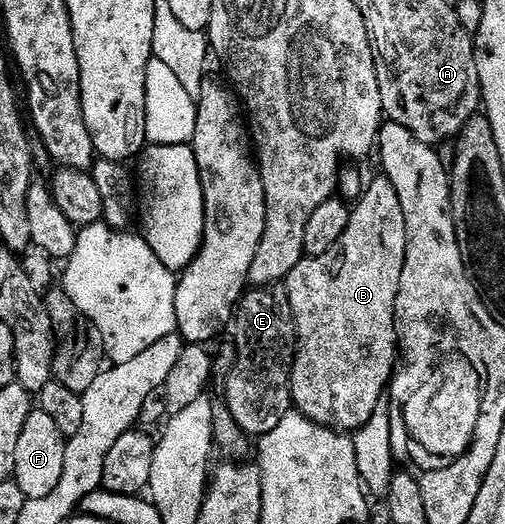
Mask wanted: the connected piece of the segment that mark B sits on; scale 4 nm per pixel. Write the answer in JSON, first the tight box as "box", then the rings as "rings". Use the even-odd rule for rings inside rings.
{"box":[284,177,407,433],"rings":[[[378,177],[368,180],[359,202],[349,212],[347,229],[336,245],[327,253],[302,259],[284,280],[297,330],[297,354],[291,373],[293,407],[311,421],[356,433],[371,421],[375,409],[382,406],[383,396],[399,363],[395,297],[399,293],[399,277],[403,277],[406,253],[407,221],[403,221],[399,193],[395,193],[395,185],[391,185],[389,179]]]}

